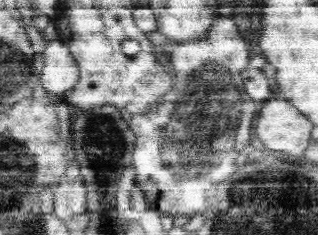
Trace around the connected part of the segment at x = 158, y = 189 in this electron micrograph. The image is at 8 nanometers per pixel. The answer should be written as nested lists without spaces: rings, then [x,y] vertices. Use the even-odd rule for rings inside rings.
[[[219,16],[213,26],[210,26],[204,36],[197,40],[181,42],[177,44],[172,66],[176,69],[176,83],[173,92],[165,96],[165,102],[159,112],[135,116],[130,122],[130,130],[137,138],[134,144],[133,162],[137,168],[137,183],[146,193],[146,198],[151,200],[150,208],[155,209],[161,216],[165,214],[187,214],[195,215],[206,213],[211,204],[211,198],[215,196],[219,186],[229,174],[233,174],[235,160],[239,150],[250,144],[252,135],[252,124],[257,110],[255,101],[245,93],[243,81],[241,81],[241,70],[249,66],[248,57],[251,55],[245,38],[233,16]]]

